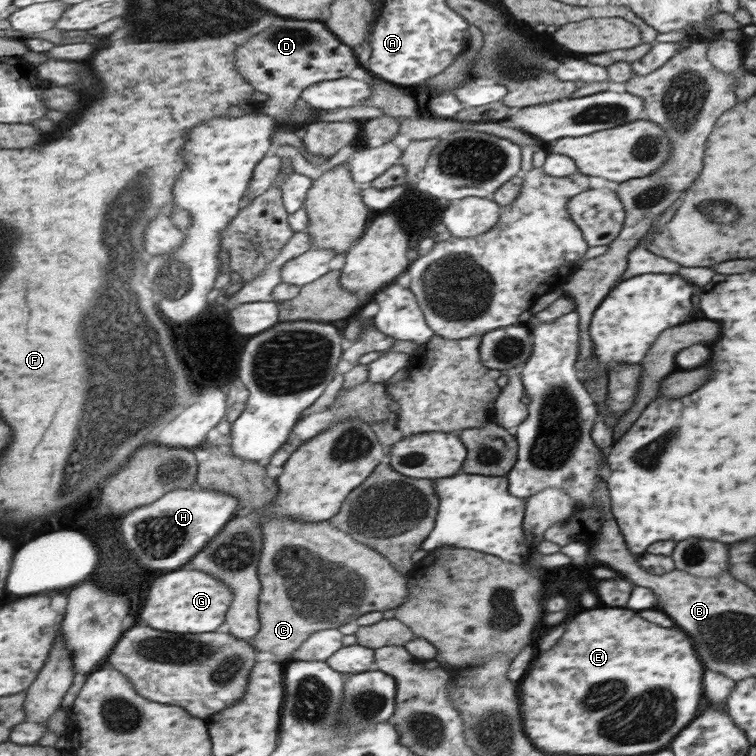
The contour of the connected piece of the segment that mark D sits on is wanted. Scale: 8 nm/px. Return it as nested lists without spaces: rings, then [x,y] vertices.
[[[277,18],[277,22],[271,22],[269,28],[259,34],[253,32],[249,40],[235,48],[233,65],[253,89],[266,94],[271,100],[271,112],[262,113],[273,117],[277,128],[300,135],[305,124],[293,114],[293,103],[301,98],[302,90],[317,82],[345,78],[359,64],[353,49],[341,44],[324,23]]]

